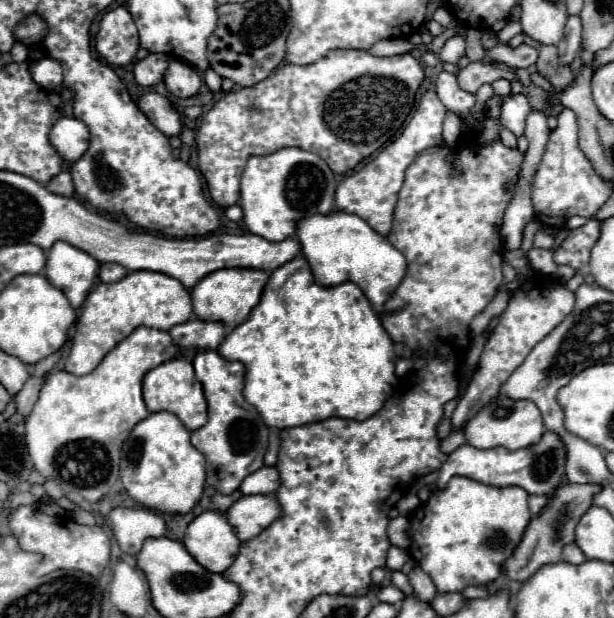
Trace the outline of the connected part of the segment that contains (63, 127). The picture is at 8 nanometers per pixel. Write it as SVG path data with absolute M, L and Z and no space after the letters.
M58 116L50 130L50 144L62 158L62 170L70 170L88 148L88 128L76 118Z

